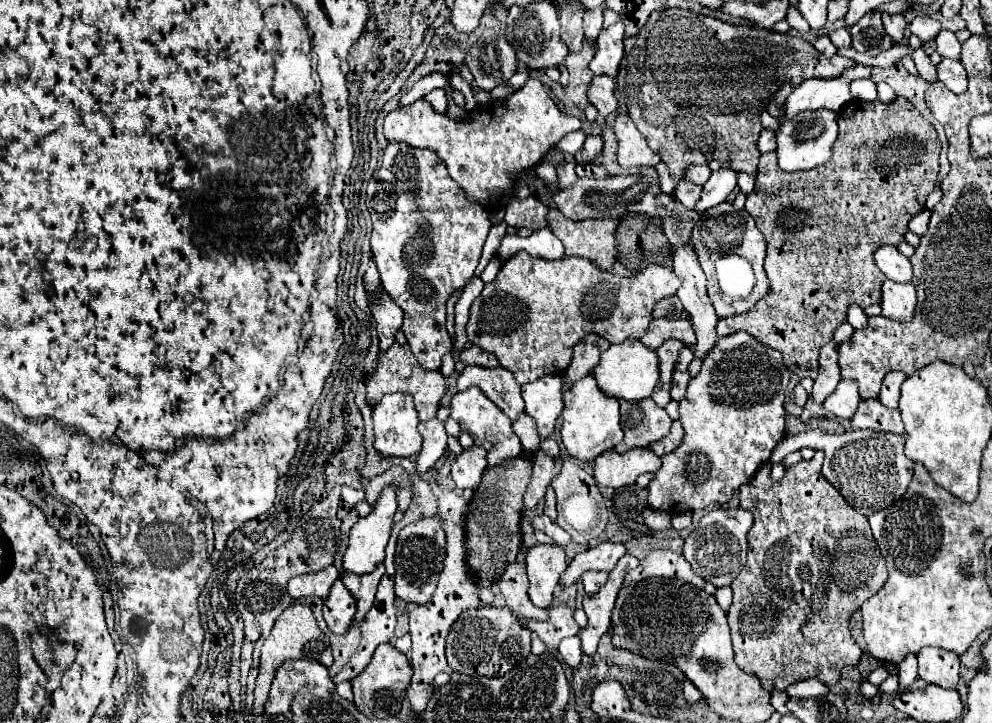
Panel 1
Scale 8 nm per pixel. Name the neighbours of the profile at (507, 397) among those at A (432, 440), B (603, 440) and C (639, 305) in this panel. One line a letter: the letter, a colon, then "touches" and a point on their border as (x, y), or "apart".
A: apart
B: apart
C: touches (511, 374)

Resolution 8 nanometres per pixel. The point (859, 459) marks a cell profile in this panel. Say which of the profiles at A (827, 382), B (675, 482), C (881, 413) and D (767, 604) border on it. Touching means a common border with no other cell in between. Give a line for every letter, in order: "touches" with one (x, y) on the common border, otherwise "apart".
A: apart
B: touches (775, 446)
C: touches (878, 430)
D: touches (836, 488)

